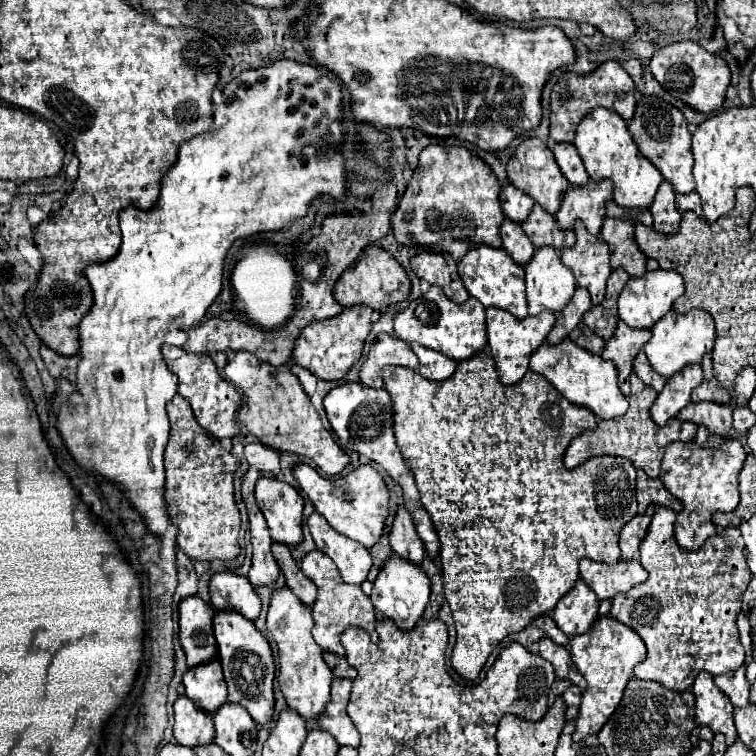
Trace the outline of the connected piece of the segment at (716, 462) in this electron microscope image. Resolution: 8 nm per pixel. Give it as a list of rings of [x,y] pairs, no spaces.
[[[727,438],[719,448],[699,448],[693,442],[673,442],[667,446],[661,462],[661,482],[663,486],[683,502],[683,510],[677,514],[675,522],[675,542],[683,550],[699,550],[709,536],[717,532],[711,522],[713,512],[731,512],[739,504],[737,476],[743,468],[747,454],[737,438]]]

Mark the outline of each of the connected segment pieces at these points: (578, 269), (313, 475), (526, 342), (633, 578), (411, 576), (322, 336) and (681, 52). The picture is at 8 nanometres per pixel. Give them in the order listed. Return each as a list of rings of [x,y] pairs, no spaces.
[[[581,220],[575,222],[573,230],[577,234],[577,242],[573,248],[561,250],[561,260],[575,274],[577,284],[589,290],[593,304],[601,304],[605,298],[605,284],[611,274],[609,246],[589,234]]]
[[[301,464],[295,466],[293,476],[297,478],[301,490],[309,496],[309,500],[315,506],[315,512],[325,516],[325,520],[341,534],[349,536],[351,540],[357,540],[365,548],[371,548],[377,544],[385,530],[385,522],[389,516],[389,490],[383,480],[383,476],[369,464],[359,466],[347,476],[325,478],[315,468]]]
[[[487,308],[487,338],[489,338],[489,352],[495,360],[499,380],[507,386],[517,384],[529,370],[529,358],[531,354],[547,340],[549,330],[553,328],[555,316],[551,312],[539,314],[539,316],[527,316],[525,320],[517,320],[509,312],[501,308]]]
[[[581,560],[581,578],[597,594],[599,600],[611,600],[613,596],[631,590],[647,580],[647,572],[637,560],[617,564],[603,564],[593,560]]]
[[[391,556],[389,562],[383,564],[371,592],[373,606],[389,620],[393,620],[401,630],[413,630],[417,626],[419,618],[423,616],[425,606],[429,604],[429,578],[421,570],[421,566],[415,566],[411,562],[405,562],[399,556]]]
[[[353,306],[343,308],[343,312],[335,318],[309,324],[295,342],[293,350],[295,364],[309,370],[321,380],[341,380],[351,370],[351,366],[361,358],[365,338],[371,330],[371,312],[373,310],[369,310],[369,306]]]
[[[675,42],[655,52],[651,58],[651,74],[655,80],[677,100],[685,102],[697,112],[709,114],[719,110],[725,102],[725,92],[731,82],[731,72],[727,62],[721,56],[709,54],[697,42]]]

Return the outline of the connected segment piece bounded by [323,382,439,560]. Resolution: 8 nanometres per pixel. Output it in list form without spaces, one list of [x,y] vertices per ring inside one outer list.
[[[347,382],[347,384],[341,384],[341,386],[333,388],[325,396],[323,406],[325,406],[325,412],[327,412],[329,424],[331,424],[335,436],[339,438],[339,442],[345,450],[355,450],[355,452],[367,456],[369,460],[373,460],[381,466],[387,466],[387,474],[403,490],[403,500],[407,504],[407,510],[413,516],[415,530],[425,544],[427,556],[431,556],[431,560],[435,560],[439,556],[439,538],[437,538],[437,532],[433,528],[431,516],[425,512],[423,504],[419,502],[419,492],[417,492],[417,486],[415,486],[415,478],[413,478],[411,470],[405,468],[405,460],[403,460],[403,456],[401,456],[401,452],[395,444],[391,396],[385,390],[373,390],[373,388],[367,388],[361,382]]]

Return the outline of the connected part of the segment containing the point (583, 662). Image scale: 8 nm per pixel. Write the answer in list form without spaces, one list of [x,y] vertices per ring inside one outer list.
[[[599,616],[589,632],[571,638],[569,654],[577,670],[587,680],[587,690],[583,692],[581,700],[581,712],[577,716],[577,730],[573,732],[573,740],[581,742],[581,738],[599,734],[601,726],[611,718],[613,710],[617,710],[623,698],[623,690],[633,678],[633,668],[645,660],[647,648],[639,634],[629,626],[617,622],[611,616]]]

